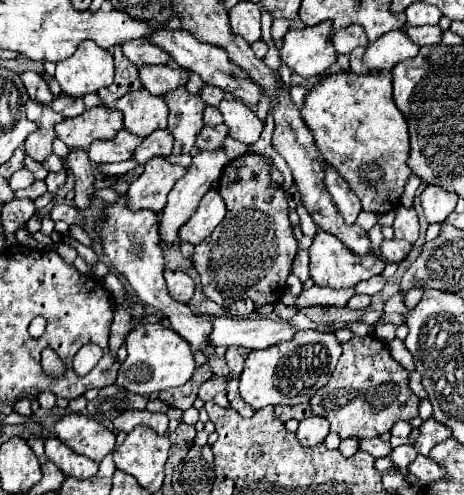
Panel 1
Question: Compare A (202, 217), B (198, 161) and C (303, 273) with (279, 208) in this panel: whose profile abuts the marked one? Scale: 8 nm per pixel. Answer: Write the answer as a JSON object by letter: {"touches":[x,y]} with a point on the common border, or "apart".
{"A":{"touches":[221,219]},"B":{"touches":[222,172]},"C":{"touches":[293,259]}}

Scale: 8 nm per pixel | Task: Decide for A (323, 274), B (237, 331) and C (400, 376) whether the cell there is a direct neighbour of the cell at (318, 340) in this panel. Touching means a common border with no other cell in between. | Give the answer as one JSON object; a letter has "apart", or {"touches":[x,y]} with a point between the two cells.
{"A":"apart","B":{"touches":[275,344]},"C":{"touches":[330,376]}}

